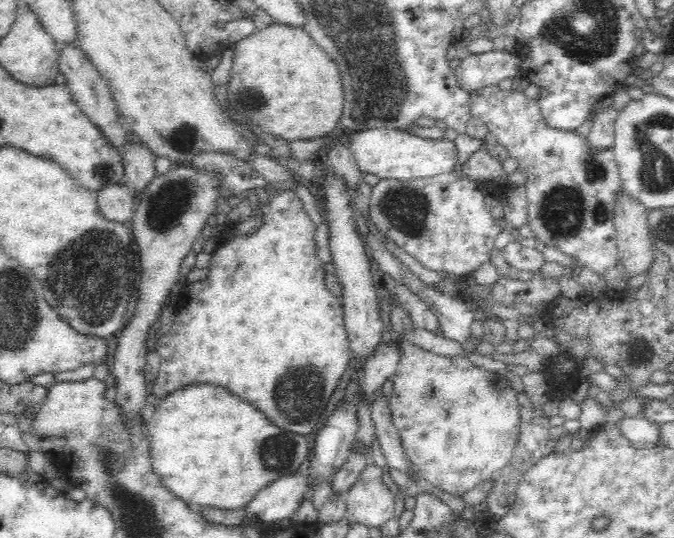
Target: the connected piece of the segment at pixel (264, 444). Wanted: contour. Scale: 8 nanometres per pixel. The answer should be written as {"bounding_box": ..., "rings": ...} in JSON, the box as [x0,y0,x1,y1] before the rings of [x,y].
{"bounding_box":[146,384,308,509],"rings":[[[199,384],[178,389],[159,402],[146,427],[151,440],[153,471],[172,494],[199,509],[244,508],[278,476],[296,470],[308,457],[305,435],[282,431],[260,410],[216,385]]]}

